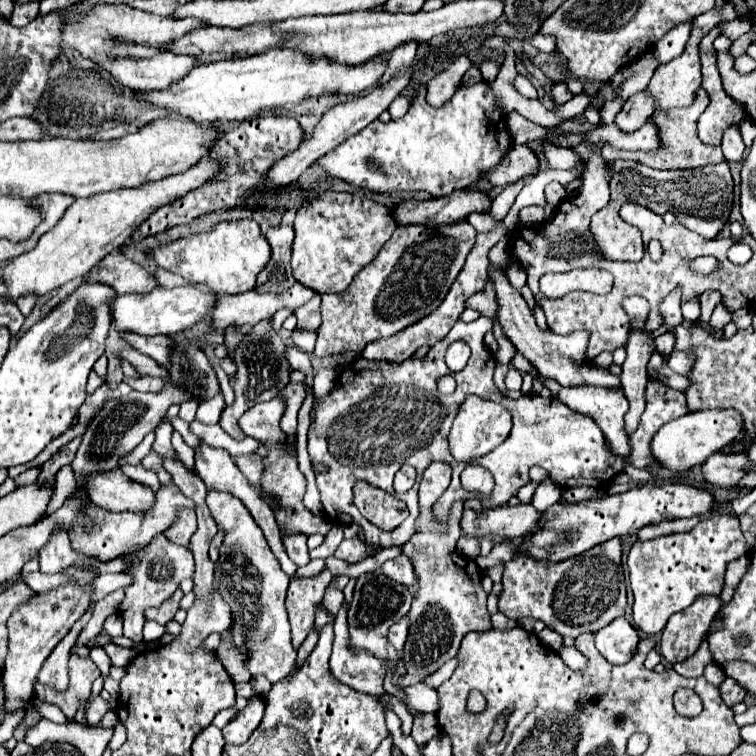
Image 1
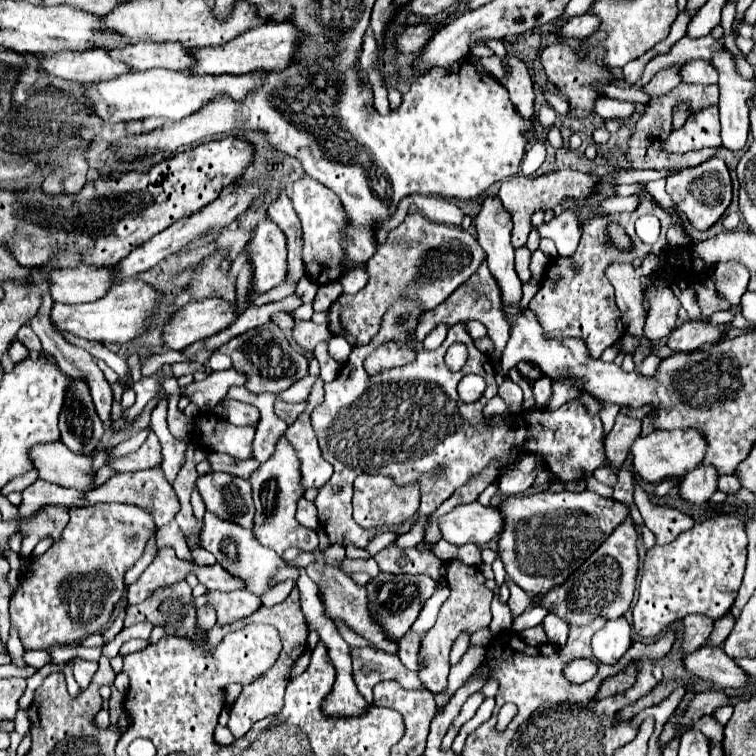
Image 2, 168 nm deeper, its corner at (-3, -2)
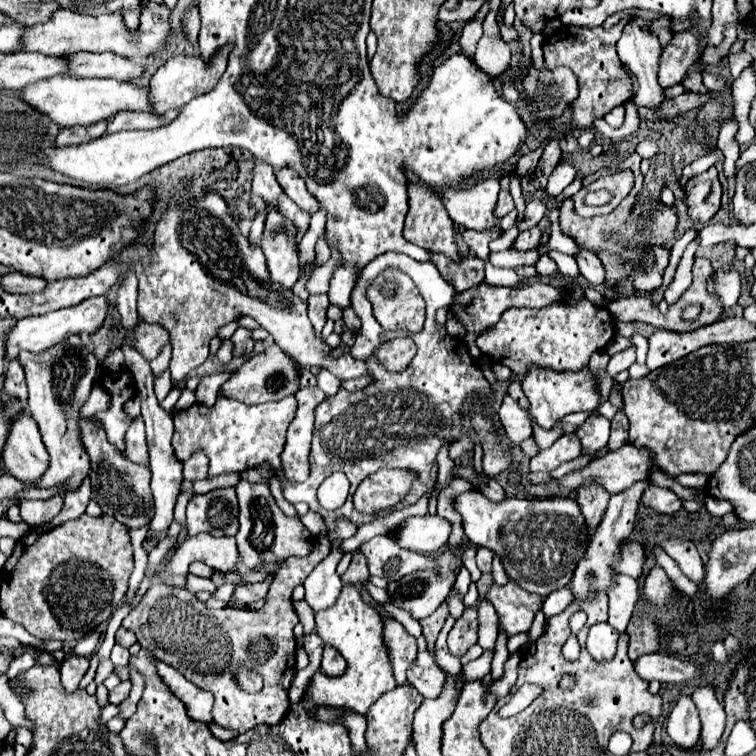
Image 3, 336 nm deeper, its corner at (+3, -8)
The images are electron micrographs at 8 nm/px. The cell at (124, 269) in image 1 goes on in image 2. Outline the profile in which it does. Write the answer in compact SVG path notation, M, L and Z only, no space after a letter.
M79 266L75 270L49 270L45 280L51 284L49 292L53 302L79 304L93 302L109 290L111 268Z

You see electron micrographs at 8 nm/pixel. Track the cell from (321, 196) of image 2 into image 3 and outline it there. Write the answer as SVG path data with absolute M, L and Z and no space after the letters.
M283 168L279 174L277 174L277 182L281 184L283 192L305 212L309 214L315 214L321 206L317 202L315 196L309 194L305 182L301 176L297 176L297 172L291 172L291 168Z

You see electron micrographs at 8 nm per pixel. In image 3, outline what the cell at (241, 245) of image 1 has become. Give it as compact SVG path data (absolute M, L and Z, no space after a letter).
M271 210L265 220L265 232L259 248L265 254L269 278L273 282L279 282L283 288L291 288L301 276L295 226L291 224L291 220L283 220L279 212Z

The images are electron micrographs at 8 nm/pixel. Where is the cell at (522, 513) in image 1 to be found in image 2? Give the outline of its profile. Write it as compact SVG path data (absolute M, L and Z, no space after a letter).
M473 502L457 506L449 514L443 514L437 520L437 526L443 540L455 546L463 546L469 542L485 546L503 530L503 518L497 508Z

